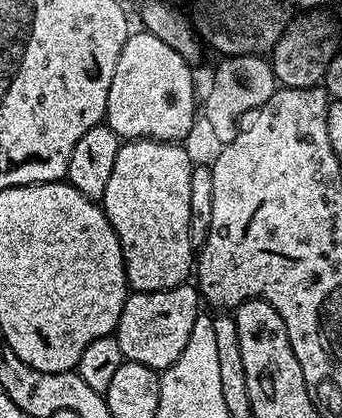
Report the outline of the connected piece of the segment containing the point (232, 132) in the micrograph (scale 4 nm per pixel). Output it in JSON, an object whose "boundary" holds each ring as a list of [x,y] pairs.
{"boundary":[[[265,55],[227,56],[219,59],[218,69],[214,72],[214,81],[206,92],[206,124],[219,145],[232,142],[238,133],[238,120],[248,110],[264,106],[276,90],[273,63]]]}

